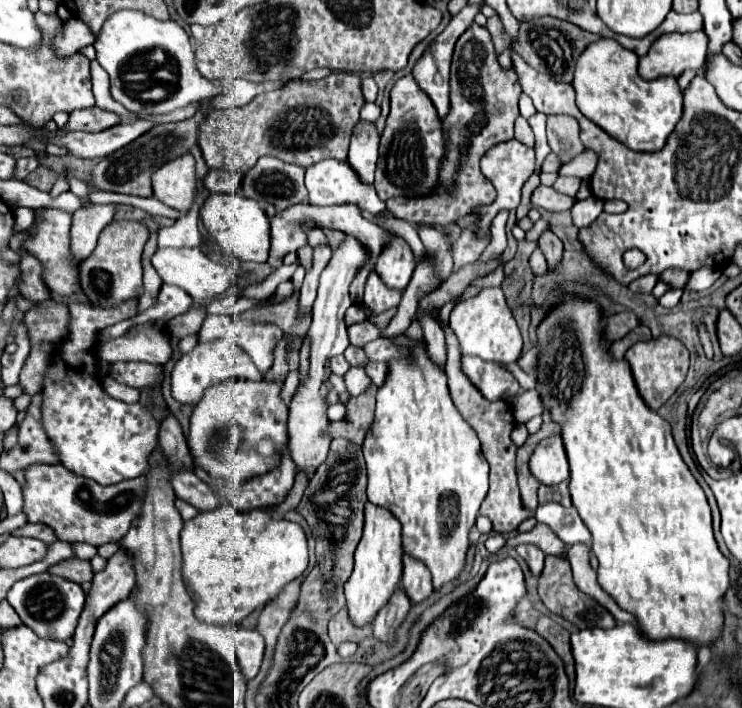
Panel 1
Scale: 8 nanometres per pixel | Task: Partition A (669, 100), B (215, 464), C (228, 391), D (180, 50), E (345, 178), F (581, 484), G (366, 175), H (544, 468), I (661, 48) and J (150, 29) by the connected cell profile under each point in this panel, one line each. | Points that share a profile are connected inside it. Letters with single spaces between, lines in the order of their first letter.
A
B C
D J
E
F
G
H
I

